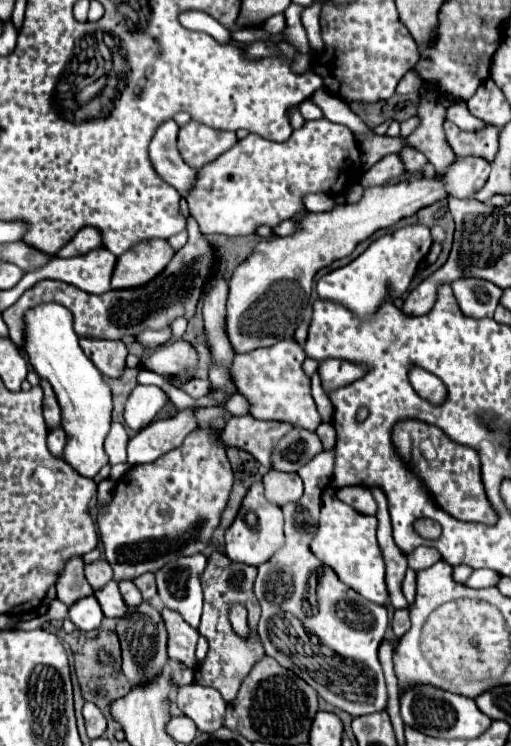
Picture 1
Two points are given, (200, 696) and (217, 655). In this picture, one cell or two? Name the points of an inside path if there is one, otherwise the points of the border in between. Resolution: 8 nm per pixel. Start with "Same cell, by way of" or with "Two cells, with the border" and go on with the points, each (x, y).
Two cells, with the border (197, 681), (198, 684), (203, 684), (204, 686), (216, 689), (219, 693), (221, 693), (223, 699), (228, 704)

